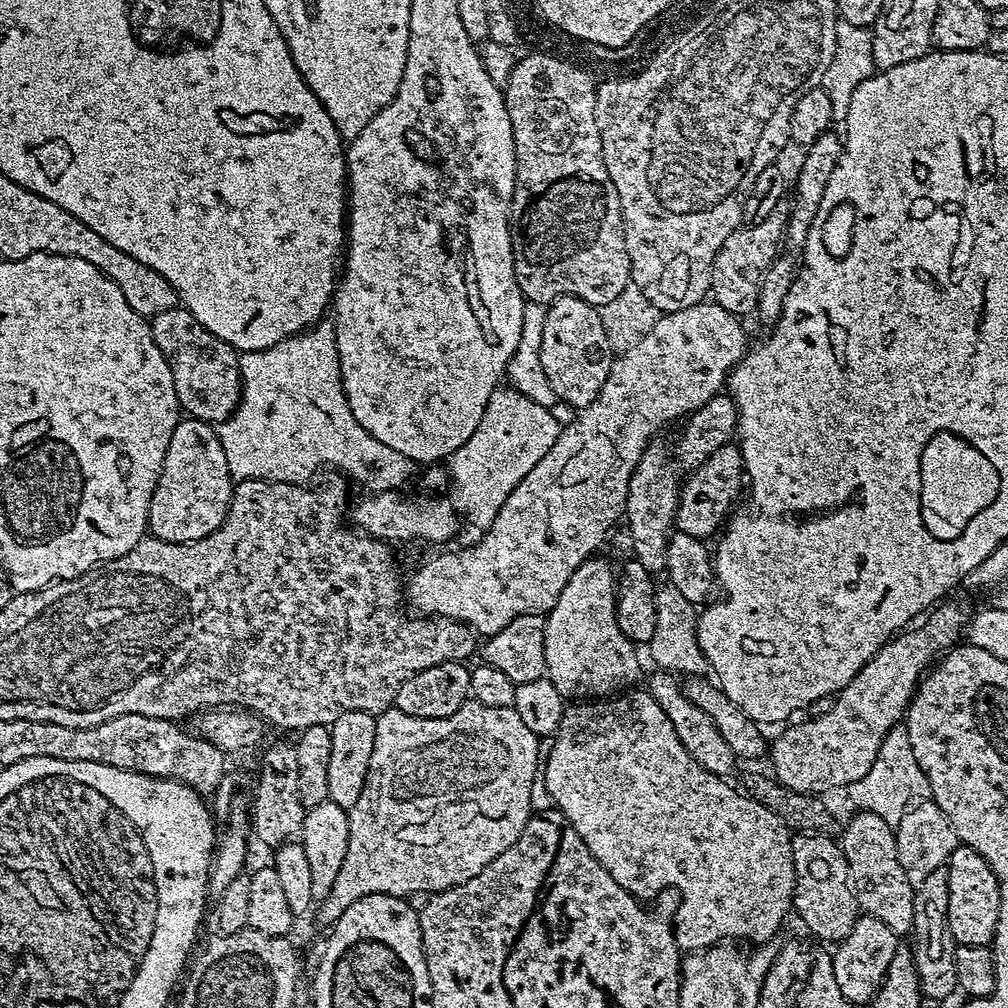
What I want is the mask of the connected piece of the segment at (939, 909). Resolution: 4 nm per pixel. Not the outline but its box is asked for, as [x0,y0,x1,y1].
[912,869,958,1000]

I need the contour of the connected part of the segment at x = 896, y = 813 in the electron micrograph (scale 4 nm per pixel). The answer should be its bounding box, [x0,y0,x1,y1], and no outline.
[854,727,929,826]

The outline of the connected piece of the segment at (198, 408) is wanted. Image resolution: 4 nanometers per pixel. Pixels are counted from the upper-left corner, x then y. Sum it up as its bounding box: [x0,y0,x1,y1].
[151,306,240,422]

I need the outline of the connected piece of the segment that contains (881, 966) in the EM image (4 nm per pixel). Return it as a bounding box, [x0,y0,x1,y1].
[831,914,898,1006]

